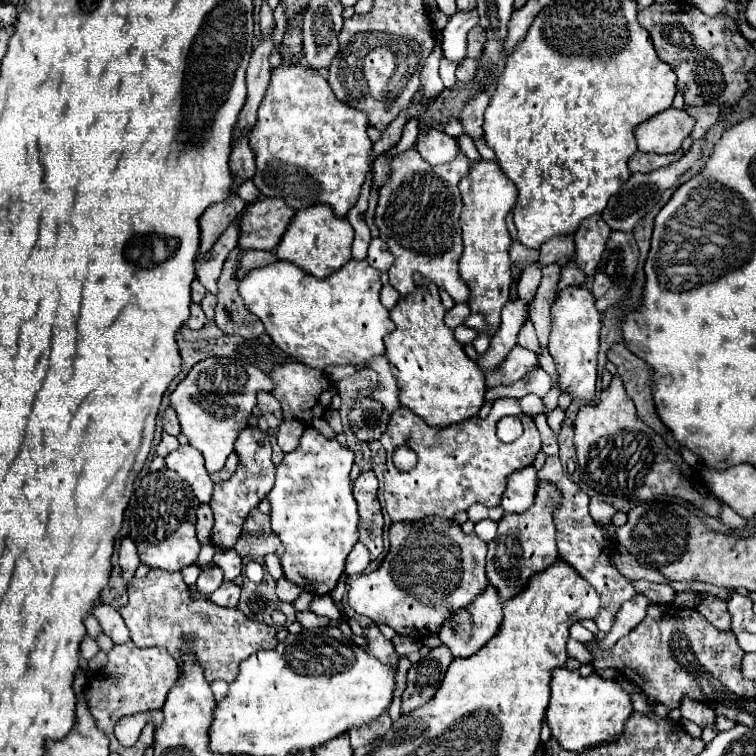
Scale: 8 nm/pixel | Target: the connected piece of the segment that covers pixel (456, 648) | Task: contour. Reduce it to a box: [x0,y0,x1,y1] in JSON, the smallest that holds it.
[438,584,502,658]

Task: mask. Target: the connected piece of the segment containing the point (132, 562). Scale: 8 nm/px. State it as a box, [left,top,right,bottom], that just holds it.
[120,538,140,584]

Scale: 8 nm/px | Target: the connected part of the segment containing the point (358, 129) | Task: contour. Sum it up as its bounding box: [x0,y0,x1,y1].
[250,66,372,218]

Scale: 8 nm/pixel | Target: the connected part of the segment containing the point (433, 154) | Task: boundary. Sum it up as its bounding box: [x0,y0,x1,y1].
[416,130,460,166]

